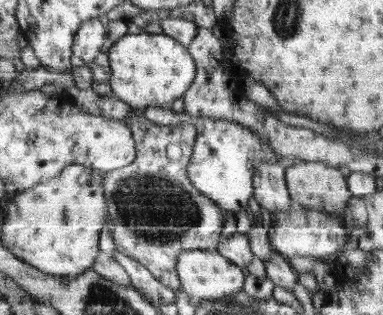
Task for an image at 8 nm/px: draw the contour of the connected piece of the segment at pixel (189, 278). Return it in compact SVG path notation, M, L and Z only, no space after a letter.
M200 249L187 250L179 256L177 273L181 280L181 289L192 299L226 299L234 296L239 290L245 288L245 268L233 263L229 258L220 254L218 250Z

